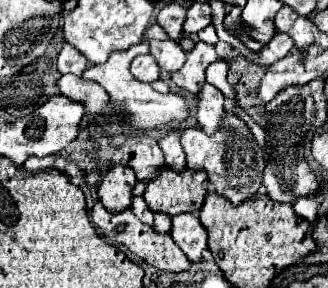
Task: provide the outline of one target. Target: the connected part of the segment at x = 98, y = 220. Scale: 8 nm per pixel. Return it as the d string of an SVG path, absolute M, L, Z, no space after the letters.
M95 202L93 210L91 210L91 222L101 230L103 236L107 236L111 242L119 242L119 244L125 244L133 254L137 254L139 258L143 258L145 262L149 262L151 266L159 268L159 270L165 270L165 272L181 272L181 270L187 270L189 268L189 258L185 256L185 252L173 242L171 234L161 234L157 232L153 226L141 222L133 212L131 208L123 210L123 212L109 212L107 208L103 208L99 202Z

